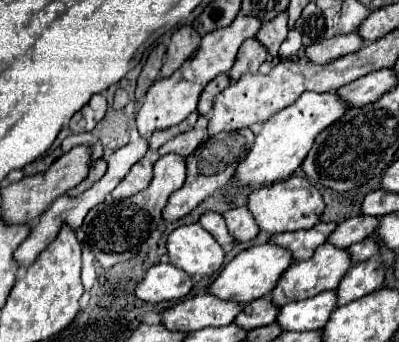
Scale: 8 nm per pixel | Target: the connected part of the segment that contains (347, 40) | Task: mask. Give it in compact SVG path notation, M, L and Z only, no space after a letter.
M352 32L352 34L344 34L344 36L336 36L318 44L312 44L310 48L306 48L306 58L312 62L332 62L344 54L356 52L360 50L364 44L364 40Z

